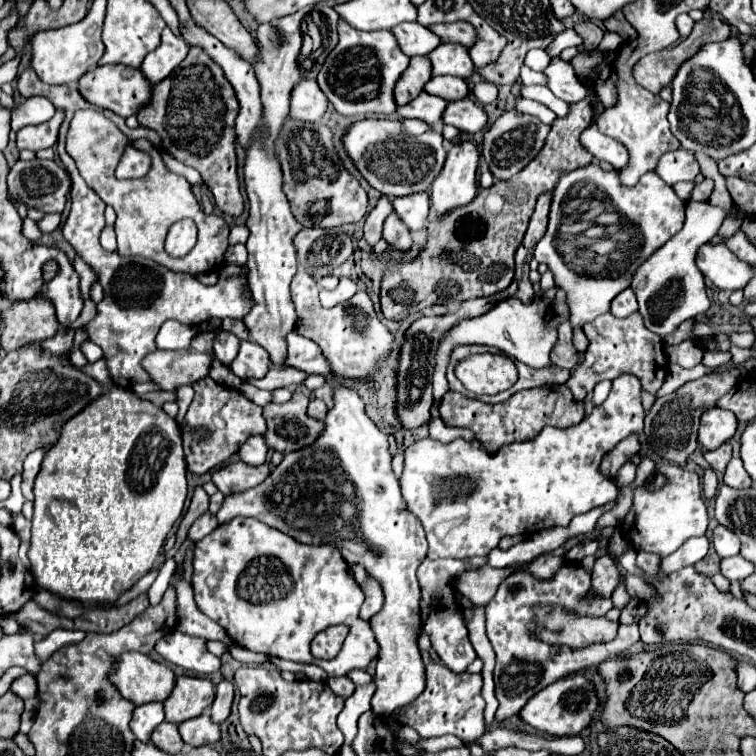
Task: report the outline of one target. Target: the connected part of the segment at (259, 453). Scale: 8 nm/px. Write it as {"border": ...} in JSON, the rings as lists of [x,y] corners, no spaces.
{"border":[[[253,436],[249,438],[241,450],[239,450],[239,458],[243,462],[249,462],[251,466],[257,466],[257,464],[265,464],[267,462],[267,446],[265,446],[265,438],[263,436]]]}

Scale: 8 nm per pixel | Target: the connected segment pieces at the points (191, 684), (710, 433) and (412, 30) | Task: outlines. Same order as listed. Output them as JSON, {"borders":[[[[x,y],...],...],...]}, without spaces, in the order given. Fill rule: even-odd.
{"borders":[[[[179,676],[171,696],[165,704],[165,720],[181,724],[185,720],[197,718],[215,700],[215,686],[207,678]]],[[[709,408],[701,416],[699,426],[699,442],[705,446],[705,450],[715,450],[723,442],[727,442],[737,430],[737,418],[723,408]]],[[[403,22],[393,28],[393,34],[407,56],[425,56],[441,44],[441,38],[419,22]]]]}

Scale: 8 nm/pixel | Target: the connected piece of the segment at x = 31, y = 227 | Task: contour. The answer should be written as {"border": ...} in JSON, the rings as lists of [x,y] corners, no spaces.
{"border":[[[25,218],[23,220],[23,236],[27,238],[27,240],[31,240],[31,242],[35,242],[35,240],[39,240],[41,238],[41,230],[37,228],[37,224],[31,220],[31,218]]]}

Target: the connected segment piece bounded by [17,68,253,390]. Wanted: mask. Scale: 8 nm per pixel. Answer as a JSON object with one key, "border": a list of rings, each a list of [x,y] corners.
{"border":[[[29,68],[21,72],[17,78],[17,92],[19,96],[31,98],[31,96],[47,96],[57,108],[63,108],[67,112],[67,120],[63,122],[59,130],[59,144],[57,152],[63,160],[63,166],[73,178],[73,190],[71,190],[71,214],[63,226],[65,240],[75,248],[75,252],[87,262],[95,274],[99,284],[103,286],[103,300],[97,304],[97,316],[85,326],[85,332],[91,342],[101,346],[103,358],[107,362],[107,370],[111,374],[113,384],[123,384],[123,388],[133,388],[139,382],[147,382],[149,374],[141,368],[141,360],[155,352],[155,336],[163,322],[177,320],[187,326],[197,326],[201,322],[207,322],[211,318],[237,318],[243,320],[245,314],[253,308],[253,296],[249,294],[249,284],[243,274],[221,278],[215,286],[205,286],[191,274],[171,272],[165,270],[165,266],[157,266],[157,262],[149,262],[149,258],[121,258],[117,252],[107,252],[99,244],[99,234],[105,228],[105,202],[85,184],[85,180],[77,174],[75,162],[65,152],[65,136],[69,120],[73,118],[75,110],[91,108],[91,104],[69,86],[49,86],[37,78],[37,74]]]}

